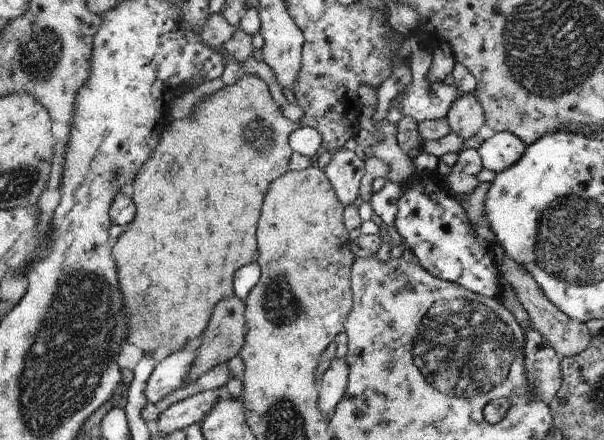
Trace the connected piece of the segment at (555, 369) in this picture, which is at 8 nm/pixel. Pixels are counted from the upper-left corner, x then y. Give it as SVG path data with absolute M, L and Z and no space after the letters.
M534 327L526 330L525 365L535 395L549 403L560 390L561 357Z

